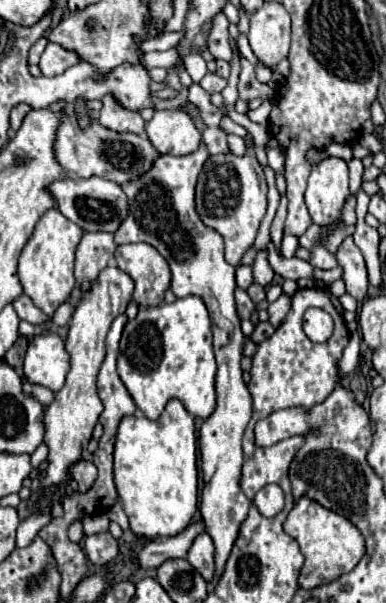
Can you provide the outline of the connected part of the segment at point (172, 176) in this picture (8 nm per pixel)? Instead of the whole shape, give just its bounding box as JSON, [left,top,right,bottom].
[115,145,251,585]

